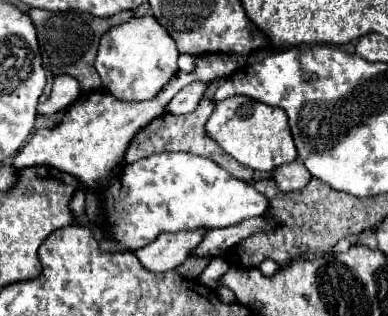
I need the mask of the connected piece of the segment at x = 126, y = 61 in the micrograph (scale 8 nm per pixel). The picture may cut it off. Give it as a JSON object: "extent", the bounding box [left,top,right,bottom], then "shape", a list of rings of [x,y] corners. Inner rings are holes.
{"extent":[96,16,178,102],"shape":[[[154,16],[132,18],[126,24],[108,30],[100,40],[100,50],[96,58],[96,70],[102,78],[102,86],[116,98],[124,102],[152,100],[168,84],[168,80],[178,72],[178,50],[170,34],[156,22]]]}

